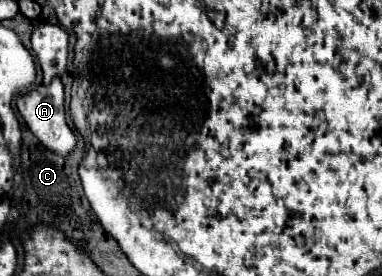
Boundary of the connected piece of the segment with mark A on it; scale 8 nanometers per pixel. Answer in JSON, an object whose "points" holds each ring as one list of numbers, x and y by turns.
{"points":[[54,79,48,87,40,85,38,89,30,91,28,95,18,97,16,105,18,105,18,111,24,119,24,123,28,125,28,129,40,139,40,143,48,151,52,151,60,157,68,157,76,149,76,135,66,123,66,99,64,99,64,85,60,79]]}

